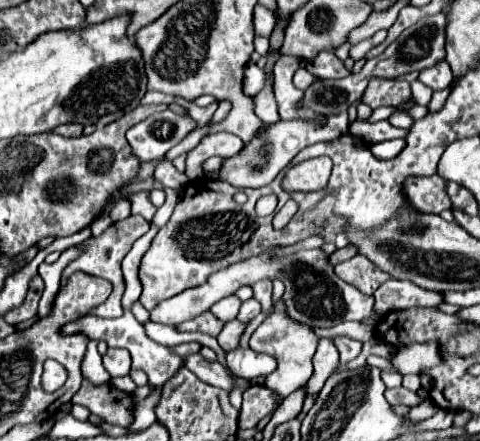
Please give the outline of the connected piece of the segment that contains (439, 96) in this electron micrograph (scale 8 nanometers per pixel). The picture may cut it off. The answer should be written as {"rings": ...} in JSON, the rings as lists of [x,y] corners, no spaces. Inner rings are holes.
{"rings":[[[445,87],[445,89],[441,89],[441,91],[435,91],[433,97],[431,97],[431,101],[429,101],[429,105],[427,105],[427,109],[429,109],[429,111],[441,109],[441,105],[445,103],[445,99],[447,99],[449,93],[451,93],[451,87]]]}

